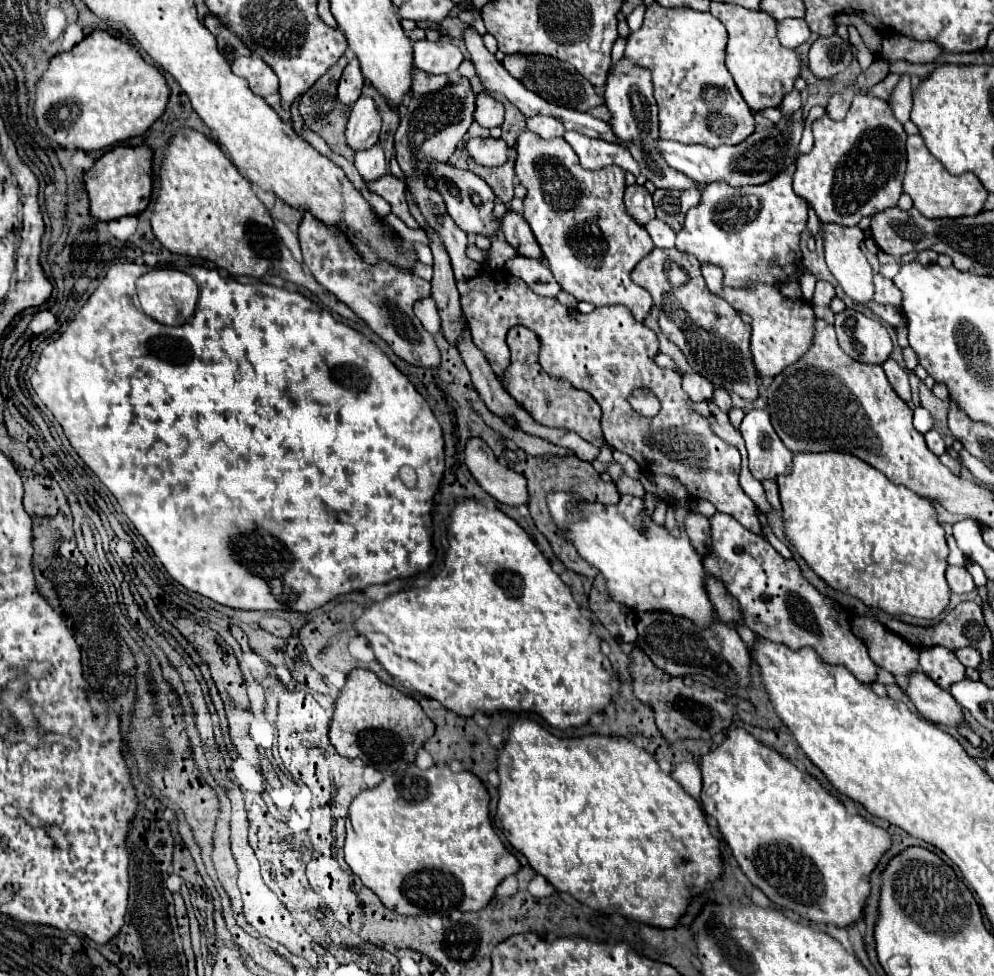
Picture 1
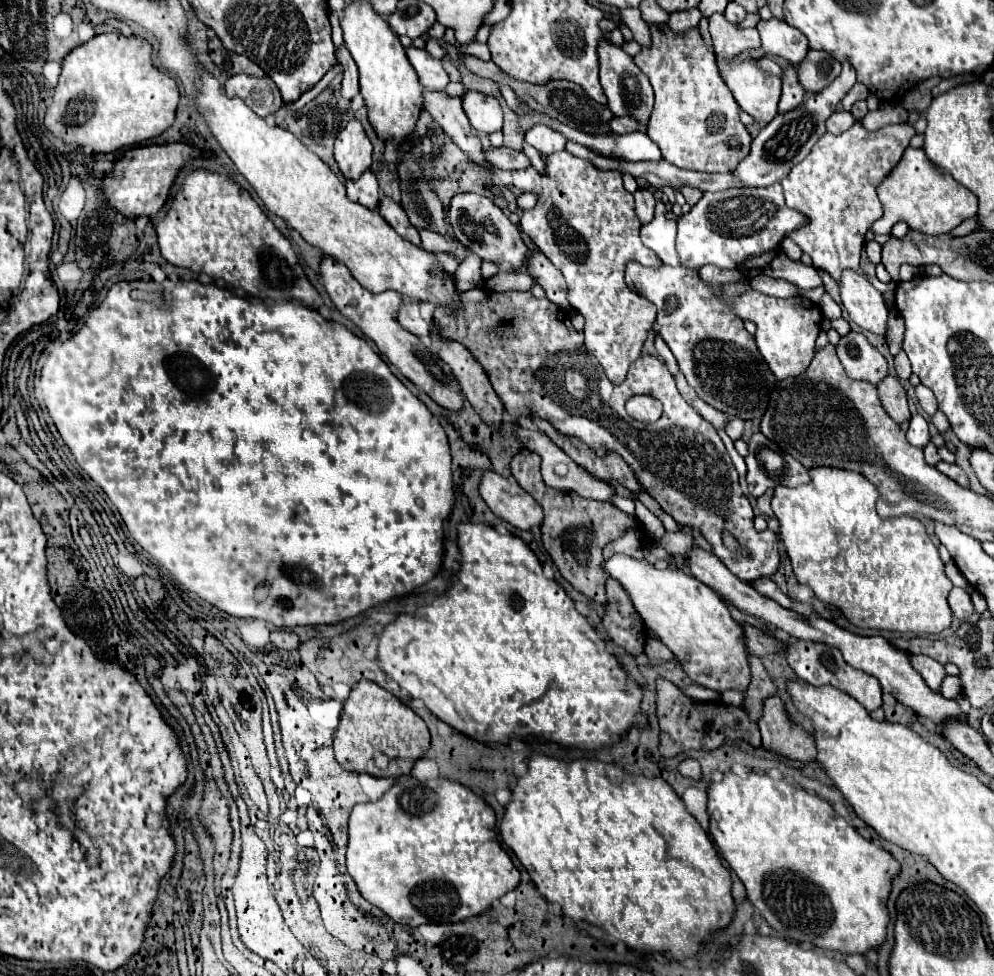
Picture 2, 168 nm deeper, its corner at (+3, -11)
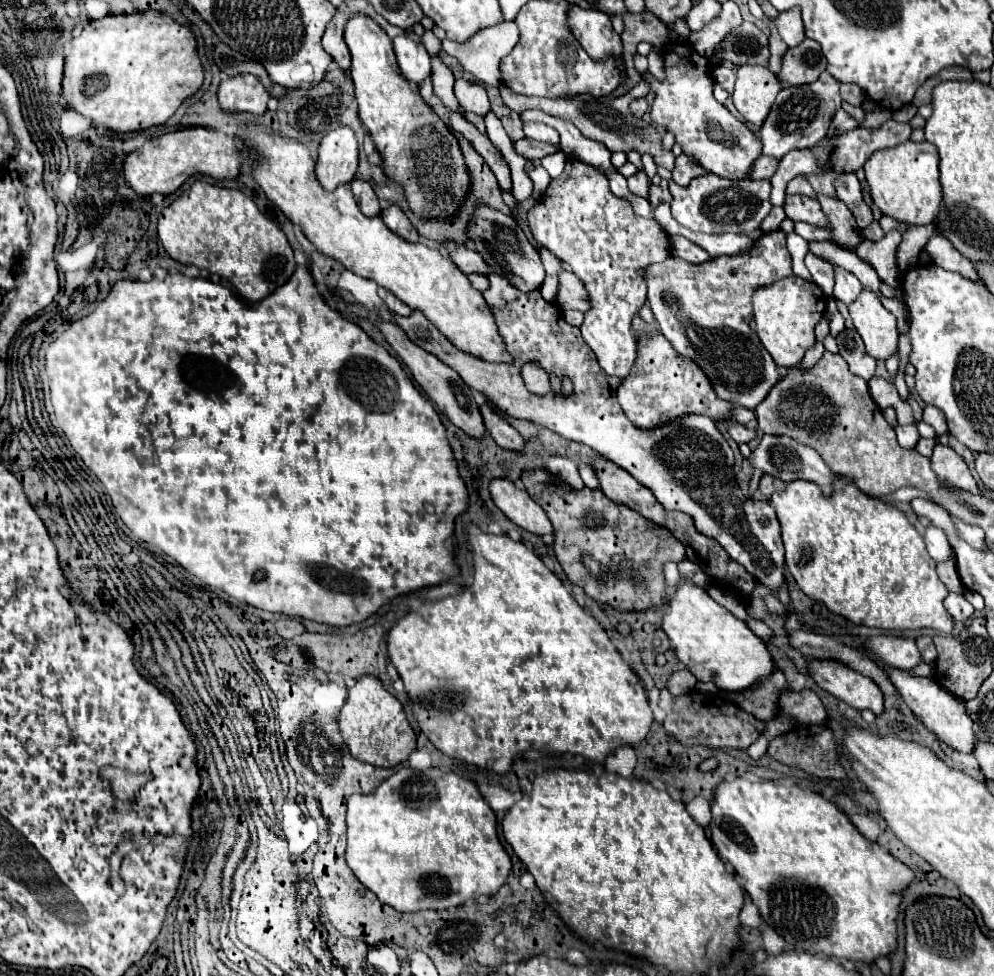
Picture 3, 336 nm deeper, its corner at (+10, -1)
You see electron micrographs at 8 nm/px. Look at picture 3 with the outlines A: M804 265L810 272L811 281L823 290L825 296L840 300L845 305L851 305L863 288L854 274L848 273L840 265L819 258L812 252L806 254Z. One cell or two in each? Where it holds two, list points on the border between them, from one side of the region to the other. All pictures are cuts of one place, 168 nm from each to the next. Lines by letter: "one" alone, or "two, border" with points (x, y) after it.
A: two, border (832, 264), (834, 283), (831, 296)

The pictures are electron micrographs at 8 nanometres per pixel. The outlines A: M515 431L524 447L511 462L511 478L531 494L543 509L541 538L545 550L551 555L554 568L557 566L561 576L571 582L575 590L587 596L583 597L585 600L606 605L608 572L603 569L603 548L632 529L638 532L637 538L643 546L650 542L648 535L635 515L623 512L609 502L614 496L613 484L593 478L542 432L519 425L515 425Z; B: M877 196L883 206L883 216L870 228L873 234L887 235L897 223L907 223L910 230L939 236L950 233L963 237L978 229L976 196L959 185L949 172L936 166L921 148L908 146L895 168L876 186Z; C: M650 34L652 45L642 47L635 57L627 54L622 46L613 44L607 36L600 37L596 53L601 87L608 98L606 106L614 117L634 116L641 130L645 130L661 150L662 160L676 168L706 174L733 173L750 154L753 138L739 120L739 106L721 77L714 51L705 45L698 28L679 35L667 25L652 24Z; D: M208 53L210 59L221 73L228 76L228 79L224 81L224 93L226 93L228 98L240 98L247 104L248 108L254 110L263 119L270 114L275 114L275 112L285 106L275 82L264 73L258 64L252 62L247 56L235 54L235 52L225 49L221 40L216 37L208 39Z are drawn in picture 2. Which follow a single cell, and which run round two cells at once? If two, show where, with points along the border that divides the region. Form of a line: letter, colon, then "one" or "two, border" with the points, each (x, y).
A: two, border (524, 447), (538, 454), (542, 479), (551, 487), (574, 491), (590, 499), (608, 500)
B: two, border (975, 217), (963, 219), (950, 233)
C: two, border (633, 57), (632, 60), (635, 65), (646, 77), (653, 90), (653, 107), (645, 129)
D: two, border (265, 74), (255, 76), (242, 72), (228, 77)

